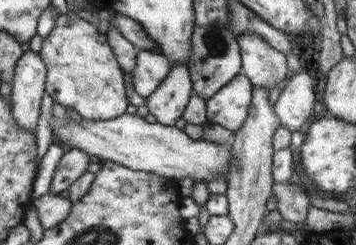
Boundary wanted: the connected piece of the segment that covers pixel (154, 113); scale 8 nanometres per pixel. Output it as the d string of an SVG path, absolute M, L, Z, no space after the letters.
M172 64L166 77L144 101L149 119L160 125L174 126L189 103L190 89L193 88L190 87L191 79L184 64Z

